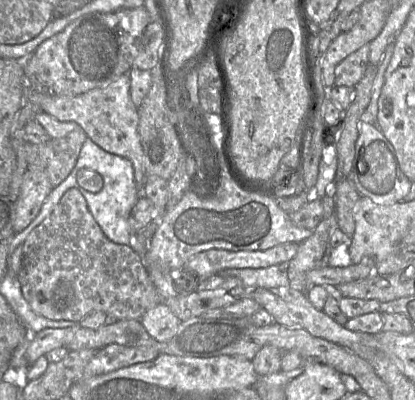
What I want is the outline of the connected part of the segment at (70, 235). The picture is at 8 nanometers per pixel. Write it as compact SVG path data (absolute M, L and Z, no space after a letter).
M77 188L67 190L52 213L33 229L24 241L18 280L24 298L36 314L49 320L76 323L92 311L102 311L117 321L141 320L149 309L161 302L167 305L180 321L186 321L200 317L209 310L232 305L238 300L231 293L220 297L207 297L202 291L163 300L157 293L140 254L130 245L114 243L105 236Z

